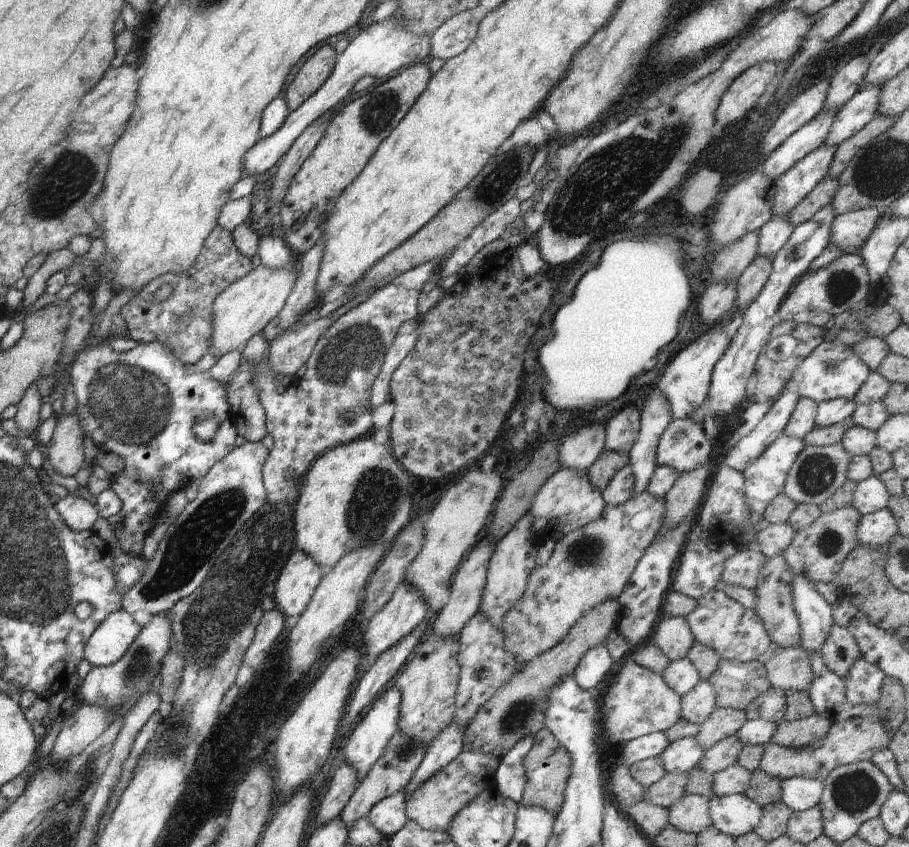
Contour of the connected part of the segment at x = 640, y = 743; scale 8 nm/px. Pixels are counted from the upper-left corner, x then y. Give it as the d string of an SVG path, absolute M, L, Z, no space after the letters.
M665 732L650 733L628 741L623 746L622 765L631 767L640 761L658 757L668 748L670 743Z

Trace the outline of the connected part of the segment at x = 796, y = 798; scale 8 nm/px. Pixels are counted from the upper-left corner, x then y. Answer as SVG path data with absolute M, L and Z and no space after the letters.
M794 777L780 782L781 801L793 811L805 811L819 804L823 793L822 781L814 778Z

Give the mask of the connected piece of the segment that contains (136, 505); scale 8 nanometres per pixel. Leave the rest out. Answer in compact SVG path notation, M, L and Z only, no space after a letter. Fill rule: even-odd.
M99 339L96 343L82 348L69 366L73 394L77 399L76 415L80 418L83 433L99 451L124 458L122 474L110 480L110 488L122 502L124 517L113 526L113 531L120 550L136 556L141 554L144 539L154 528L158 515L166 509L172 493L185 491L192 482L202 480L203 475L235 447L234 440L239 434L232 422L226 390L221 382L210 376L210 371L186 372L186 365L156 341L139 343L126 352L112 350L109 341ZM202 412L208 412L218 420L218 432L212 442L200 442L192 434L192 424Z

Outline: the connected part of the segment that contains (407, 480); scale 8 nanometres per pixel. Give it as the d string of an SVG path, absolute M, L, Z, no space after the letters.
M373 437L366 438L356 438L354 442L348 442L348 444L340 444L336 448L326 450L324 454L316 457L316 460L311 464L310 470L306 472L301 482L297 486L299 489L299 495L295 505L293 506L294 512L294 524L295 524L295 542L297 550L302 550L306 556L310 556L318 566L322 566L324 571L334 568L338 561L346 556L347 552L352 552L352 550L358 550L362 546L368 546L372 542L378 542L382 538L382 534L386 530L386 527L394 514L396 514L396 508L398 508L398 498L402 496L402 492L406 492L410 488L413 477L403 468L399 461L395 458L388 444L382 445L377 443Z

